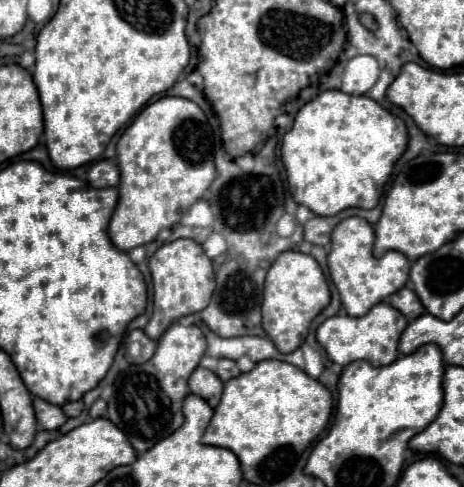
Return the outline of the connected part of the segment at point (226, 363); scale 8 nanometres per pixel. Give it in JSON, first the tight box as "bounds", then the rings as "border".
{"bounds":[216,359,240,381],"border":[[[220,359],[220,361],[218,361],[216,375],[218,375],[222,381],[228,381],[228,379],[232,379],[232,377],[238,377],[238,375],[240,375],[240,369],[238,369],[236,361],[232,361],[232,359]]]}

